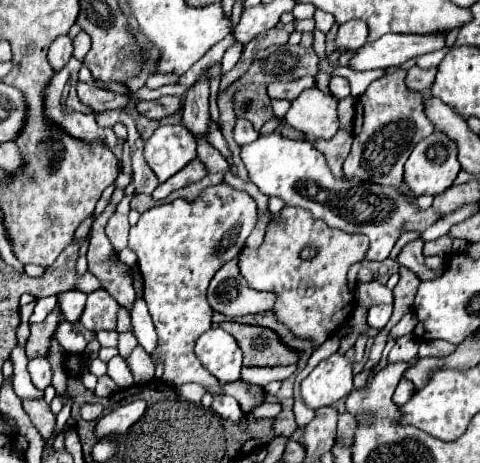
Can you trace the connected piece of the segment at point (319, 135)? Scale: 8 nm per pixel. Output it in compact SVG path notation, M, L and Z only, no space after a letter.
M319 89L303 91L285 115L285 121L315 139L331 139L337 133L337 99L321 93Z

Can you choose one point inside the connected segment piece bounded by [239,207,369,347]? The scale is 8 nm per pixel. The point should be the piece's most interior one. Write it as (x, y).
(313, 298)

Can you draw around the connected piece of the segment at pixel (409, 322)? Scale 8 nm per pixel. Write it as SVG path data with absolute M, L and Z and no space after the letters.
M407 313L407 317L403 317L403 319L397 323L397 327L393 329L393 333L389 333L389 337L399 339L399 337L403 337L403 335L407 335L407 333L413 333L415 325L417 325L417 315L415 315L415 313Z

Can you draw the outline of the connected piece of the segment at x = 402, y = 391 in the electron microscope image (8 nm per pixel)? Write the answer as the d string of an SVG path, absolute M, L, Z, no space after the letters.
M401 377L397 389L395 389L395 395L393 395L393 401L397 405L403 405L403 401L409 401L411 399L411 381L407 381L407 377Z

